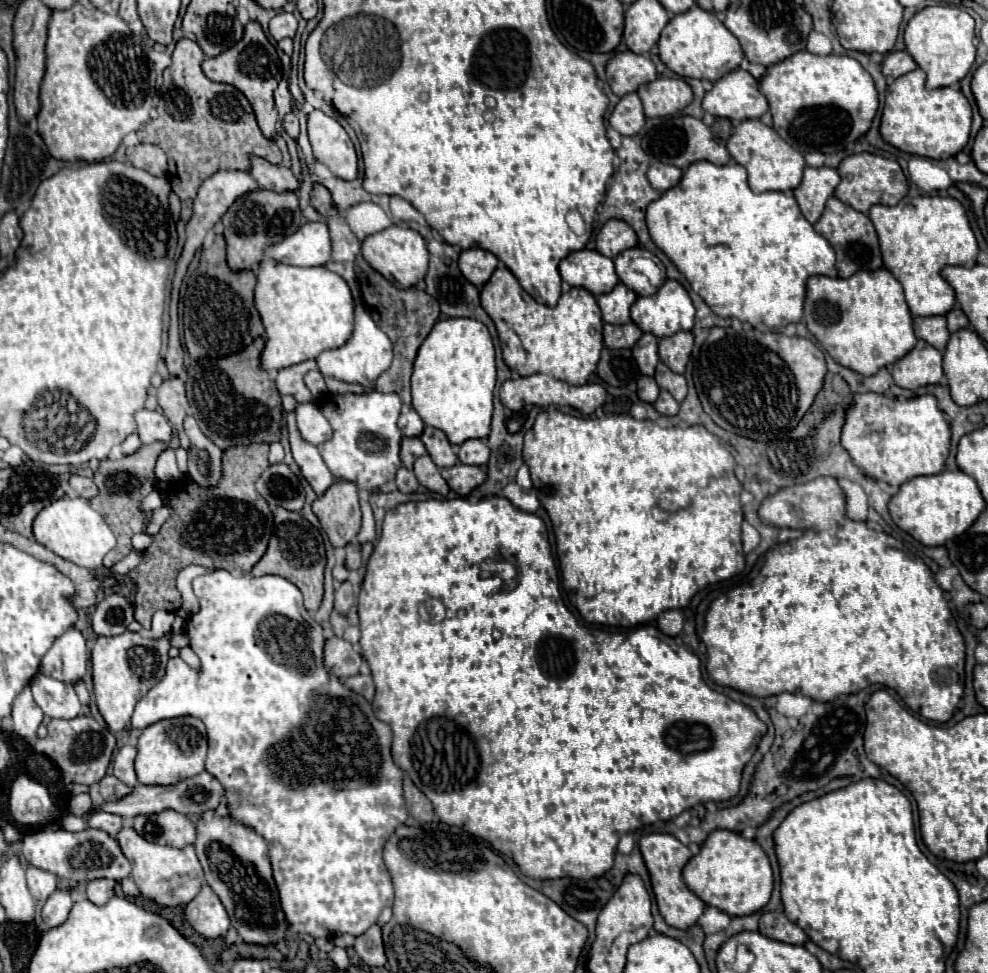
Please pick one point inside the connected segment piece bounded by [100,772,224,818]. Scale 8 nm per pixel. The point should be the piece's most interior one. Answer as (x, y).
(202, 792)

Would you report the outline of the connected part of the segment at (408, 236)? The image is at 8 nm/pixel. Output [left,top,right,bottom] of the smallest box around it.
[362,224,428,288]

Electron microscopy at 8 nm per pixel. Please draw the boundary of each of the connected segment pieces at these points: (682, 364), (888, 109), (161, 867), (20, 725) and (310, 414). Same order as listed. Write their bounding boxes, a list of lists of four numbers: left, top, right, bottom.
[[658,332,694,374],[880,68,972,160],[116,826,204,906],[12,686,44,738],[296,404,332,444]]

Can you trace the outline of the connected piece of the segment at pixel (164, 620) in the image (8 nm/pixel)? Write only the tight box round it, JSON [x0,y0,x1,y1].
[152,610,174,636]

